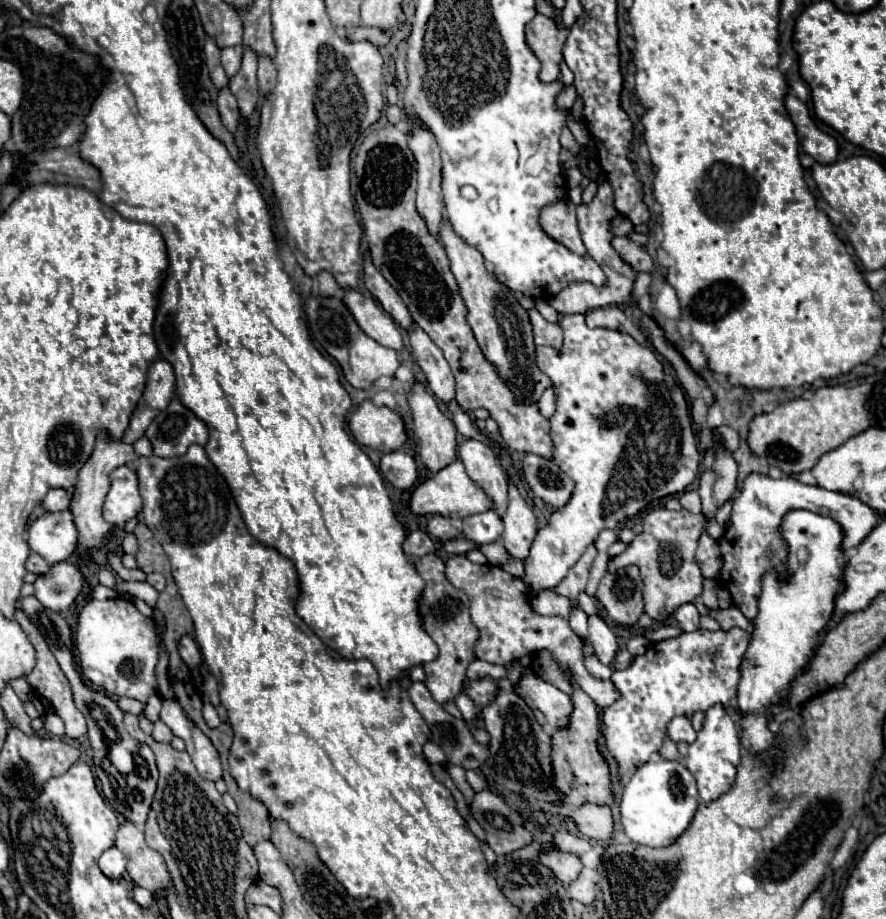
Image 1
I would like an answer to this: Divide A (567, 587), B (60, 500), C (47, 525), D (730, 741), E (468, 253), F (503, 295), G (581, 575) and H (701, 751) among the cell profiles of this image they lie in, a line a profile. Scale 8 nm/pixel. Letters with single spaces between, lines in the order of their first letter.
A G
B
C
D H
E F

